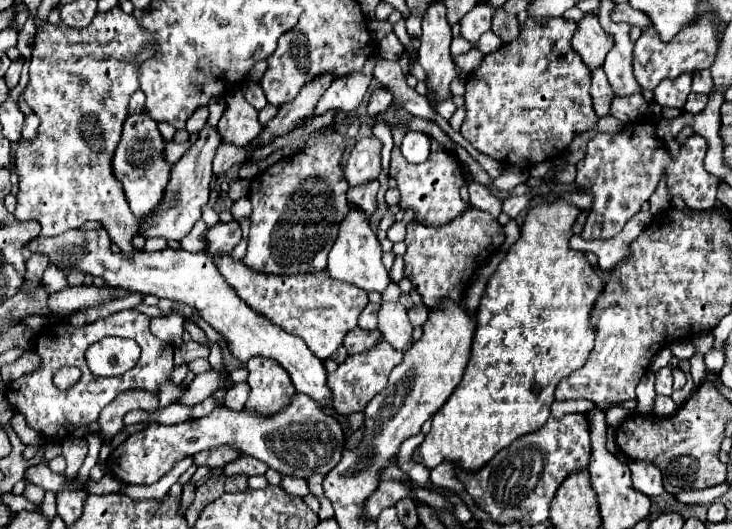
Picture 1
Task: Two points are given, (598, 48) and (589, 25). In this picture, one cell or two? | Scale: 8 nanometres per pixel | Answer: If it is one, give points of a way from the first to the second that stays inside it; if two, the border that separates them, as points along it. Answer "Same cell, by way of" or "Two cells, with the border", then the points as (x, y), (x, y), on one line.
Same cell, by way of (592, 37)

